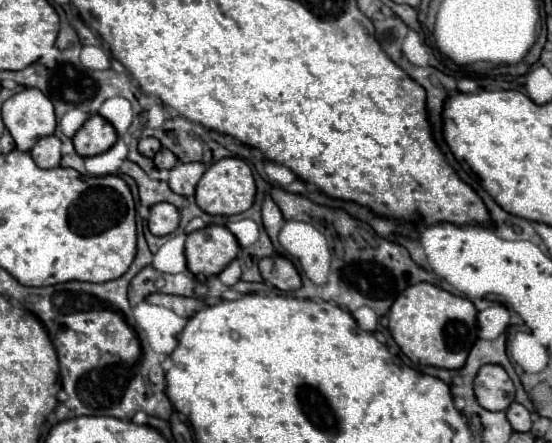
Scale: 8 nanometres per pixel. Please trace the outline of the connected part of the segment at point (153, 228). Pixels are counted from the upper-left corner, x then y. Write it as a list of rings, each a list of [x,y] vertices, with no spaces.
[[[158,203],[150,207],[150,217],[148,217],[148,229],[152,235],[170,235],[176,231],[180,221],[178,209],[170,203]]]

